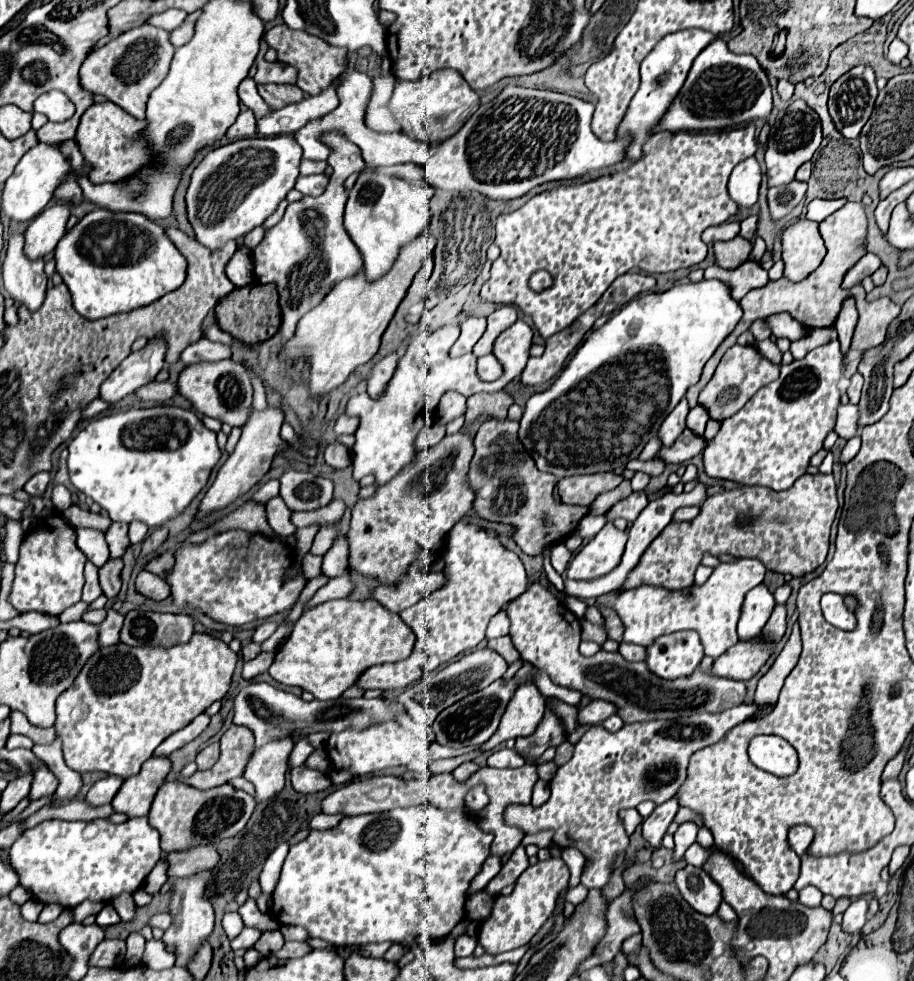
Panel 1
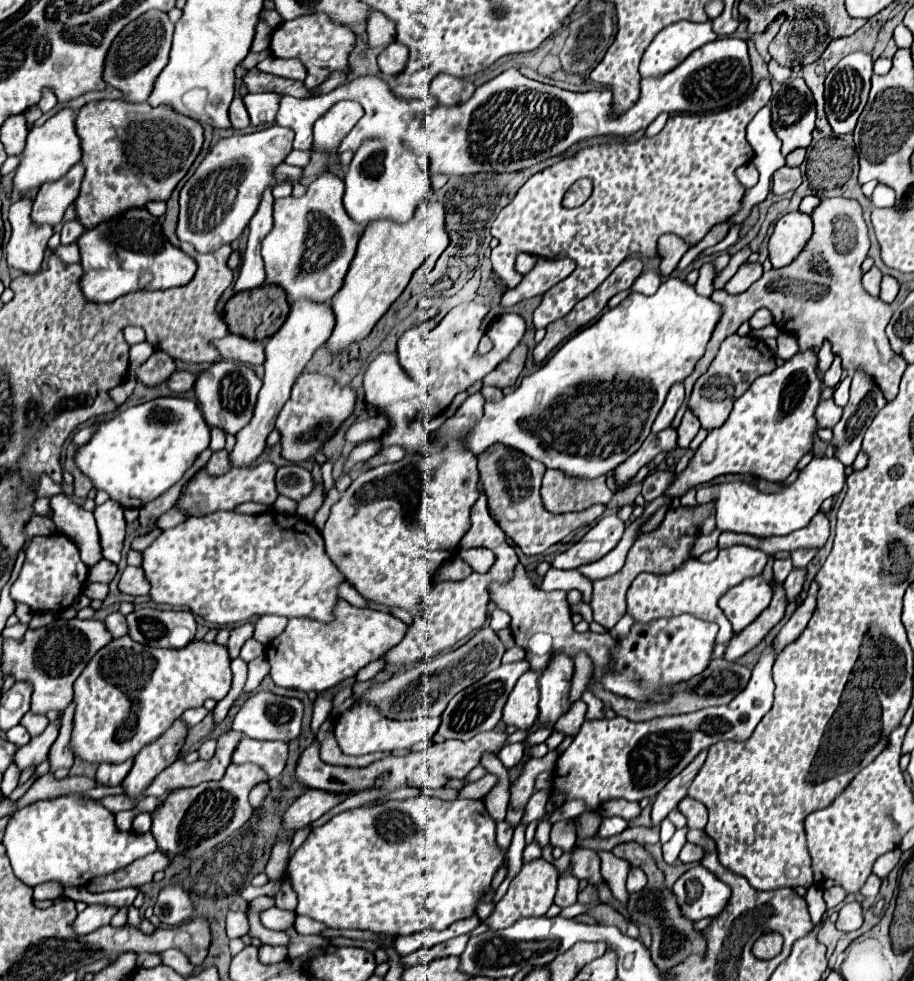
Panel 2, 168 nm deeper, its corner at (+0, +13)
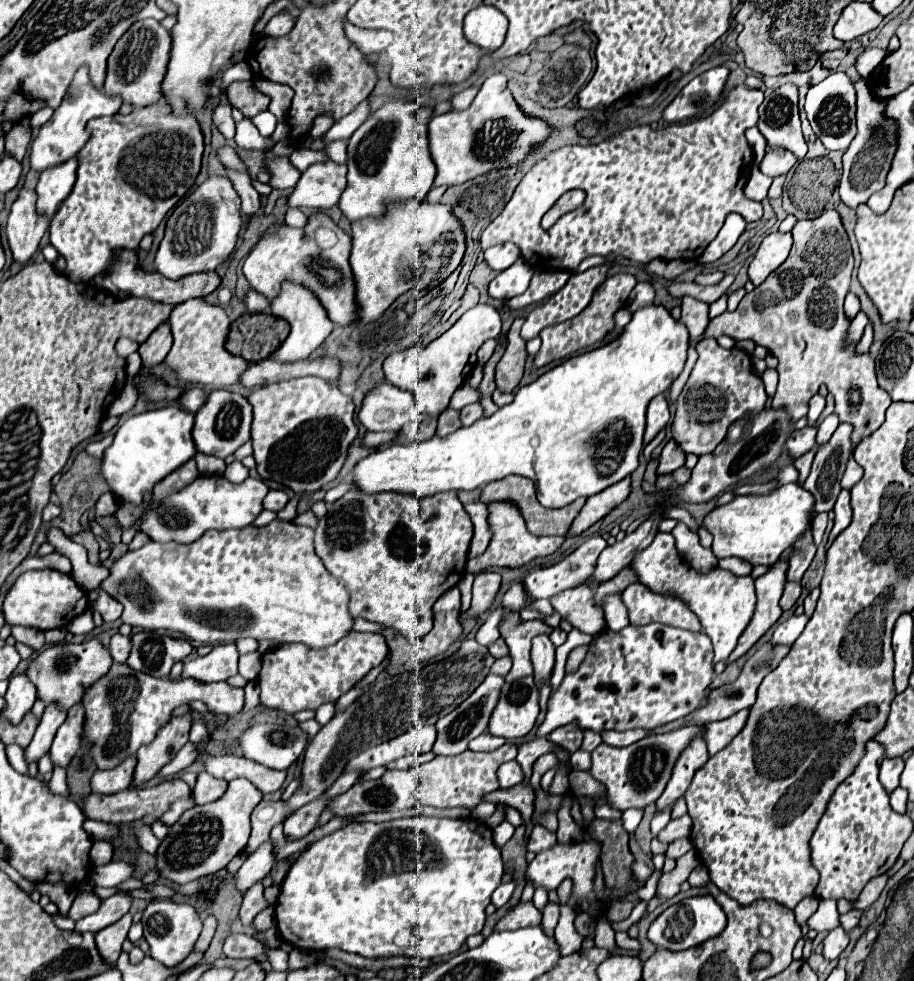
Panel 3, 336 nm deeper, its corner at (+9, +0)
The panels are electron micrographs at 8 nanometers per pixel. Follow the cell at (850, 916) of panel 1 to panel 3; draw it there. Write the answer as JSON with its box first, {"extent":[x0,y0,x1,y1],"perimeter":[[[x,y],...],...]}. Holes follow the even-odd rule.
{"extent":[823,926,849,960],"perimeter":[[[841,926],[833,928],[833,930],[825,936],[825,940],[823,940],[823,958],[825,958],[825,960],[835,960],[835,958],[839,958],[841,952],[847,948],[847,944],[849,944],[847,932],[845,932]]]}

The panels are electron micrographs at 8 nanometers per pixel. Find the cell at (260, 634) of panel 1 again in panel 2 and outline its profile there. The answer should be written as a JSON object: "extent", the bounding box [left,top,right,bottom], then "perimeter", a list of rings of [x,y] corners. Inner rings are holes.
{"extent":[226,623,254,659],"perimeter":[[[244,623],[244,625],[238,625],[238,627],[232,629],[232,633],[230,633],[230,641],[226,643],[226,647],[228,647],[232,659],[238,657],[238,653],[240,653],[240,649],[242,649],[244,641],[250,639],[252,635],[254,635],[254,623]]]}

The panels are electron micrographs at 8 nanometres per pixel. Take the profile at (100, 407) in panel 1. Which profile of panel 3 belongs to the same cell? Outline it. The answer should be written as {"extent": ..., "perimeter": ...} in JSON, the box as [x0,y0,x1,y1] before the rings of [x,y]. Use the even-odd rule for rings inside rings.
{"extent":[107,384,139,416],"perimeter":[[[125,384],[125,388],[121,390],[121,394],[111,402],[107,414],[109,414],[109,416],[121,416],[121,414],[129,412],[129,410],[135,406],[137,398],[139,398],[139,394],[137,394],[137,390],[133,388],[133,384]]]}

